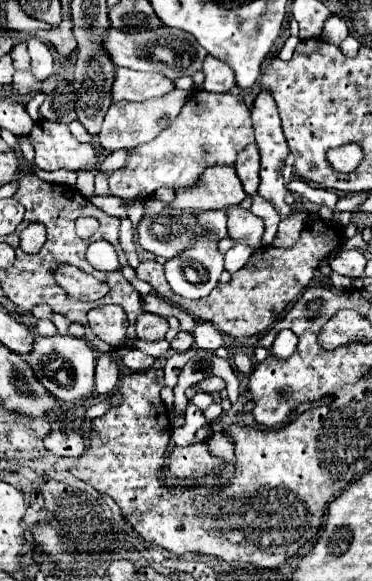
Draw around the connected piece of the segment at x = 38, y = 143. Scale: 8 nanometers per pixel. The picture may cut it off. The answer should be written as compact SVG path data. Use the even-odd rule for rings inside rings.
M40 120L34 124L32 146L36 150L34 164L42 170L88 170L98 166L100 158L92 144L80 144L66 124Z

